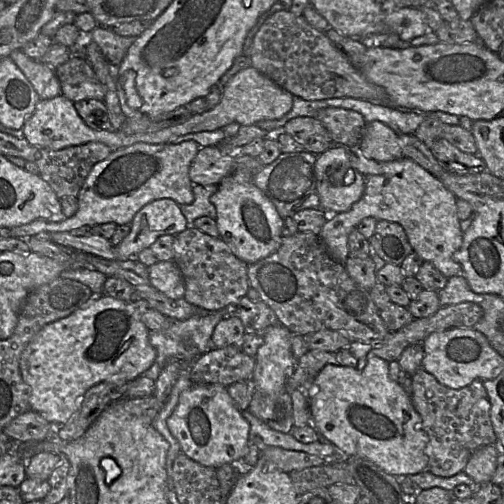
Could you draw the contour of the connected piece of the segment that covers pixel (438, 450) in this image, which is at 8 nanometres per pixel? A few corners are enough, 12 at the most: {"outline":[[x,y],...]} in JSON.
{"outline":[[423,368],[411,402],[429,438],[426,472],[464,471],[497,444],[487,398]]}

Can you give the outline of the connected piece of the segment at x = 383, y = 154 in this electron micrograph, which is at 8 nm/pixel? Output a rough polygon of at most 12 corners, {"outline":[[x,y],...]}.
{"outline":[[380,121],[365,125],[358,146],[378,163],[404,157],[397,134]]}

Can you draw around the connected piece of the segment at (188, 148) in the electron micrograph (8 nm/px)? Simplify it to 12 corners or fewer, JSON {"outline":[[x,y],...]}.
{"outline":[[134,143],[96,163],[62,221],[13,238],[129,225],[146,204],[194,199],[200,146]]}

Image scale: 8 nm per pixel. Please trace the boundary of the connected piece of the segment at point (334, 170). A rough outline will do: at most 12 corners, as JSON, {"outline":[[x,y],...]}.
{"outline":[[346,147],[317,155],[320,209],[348,211],[364,194],[365,176]]}

